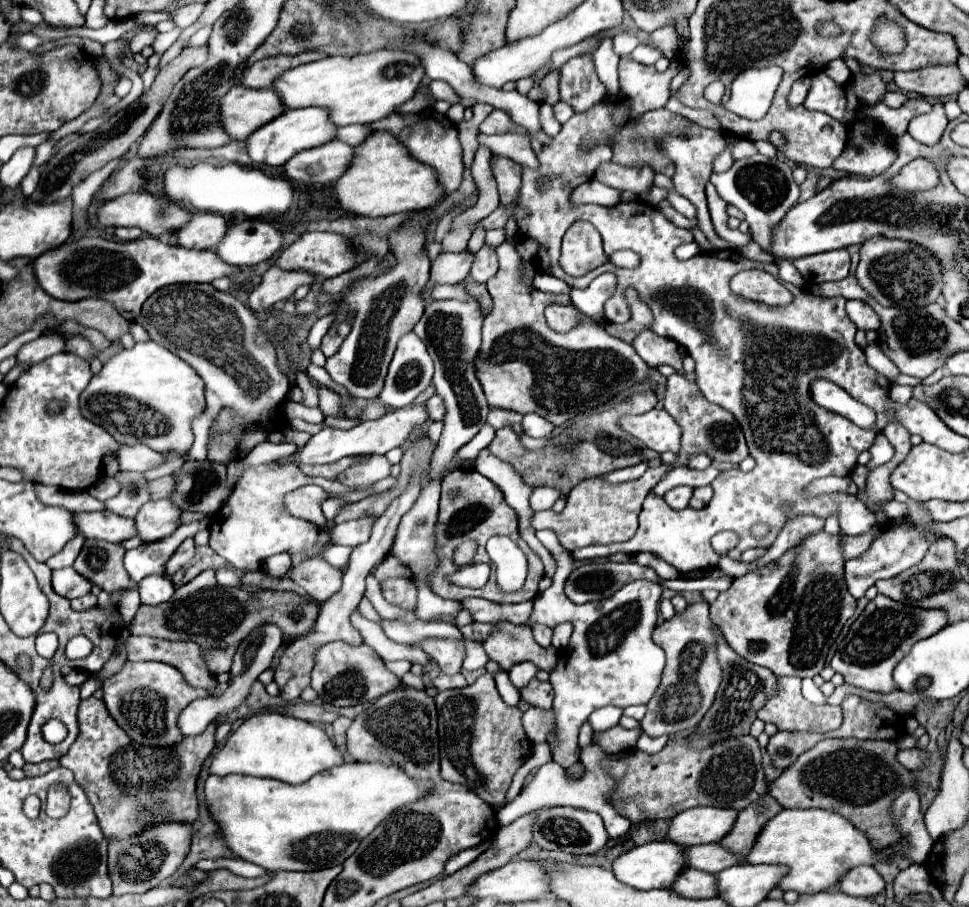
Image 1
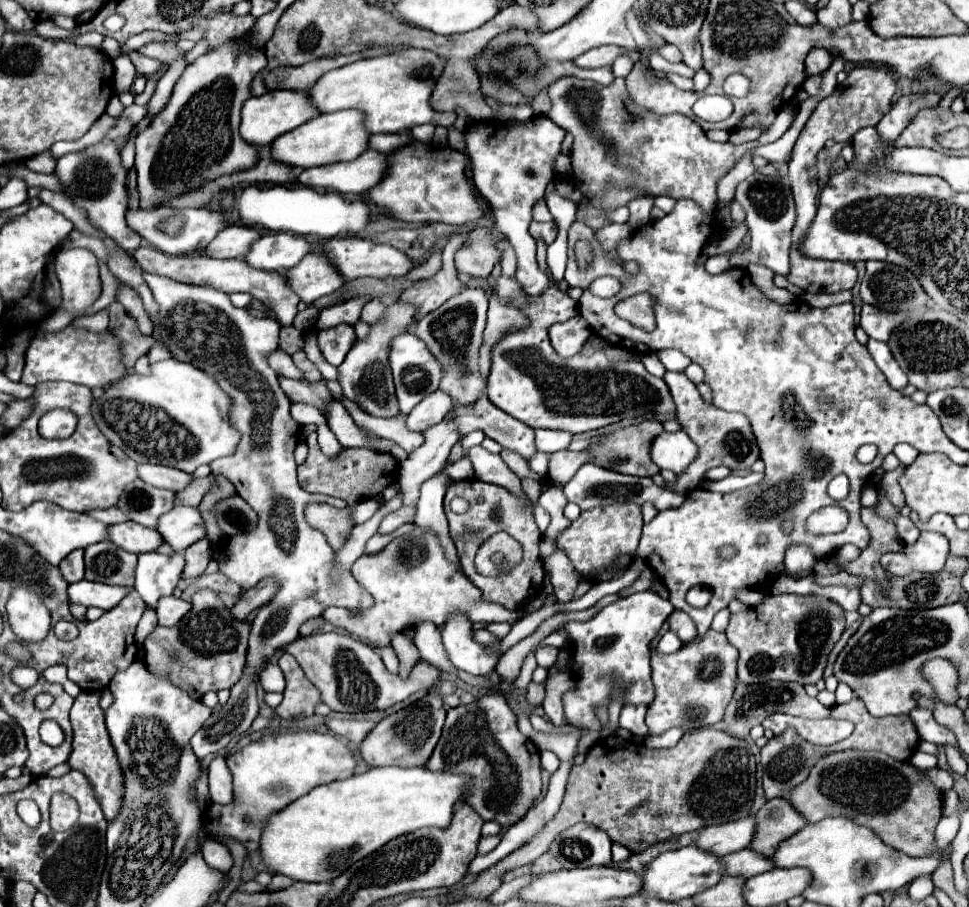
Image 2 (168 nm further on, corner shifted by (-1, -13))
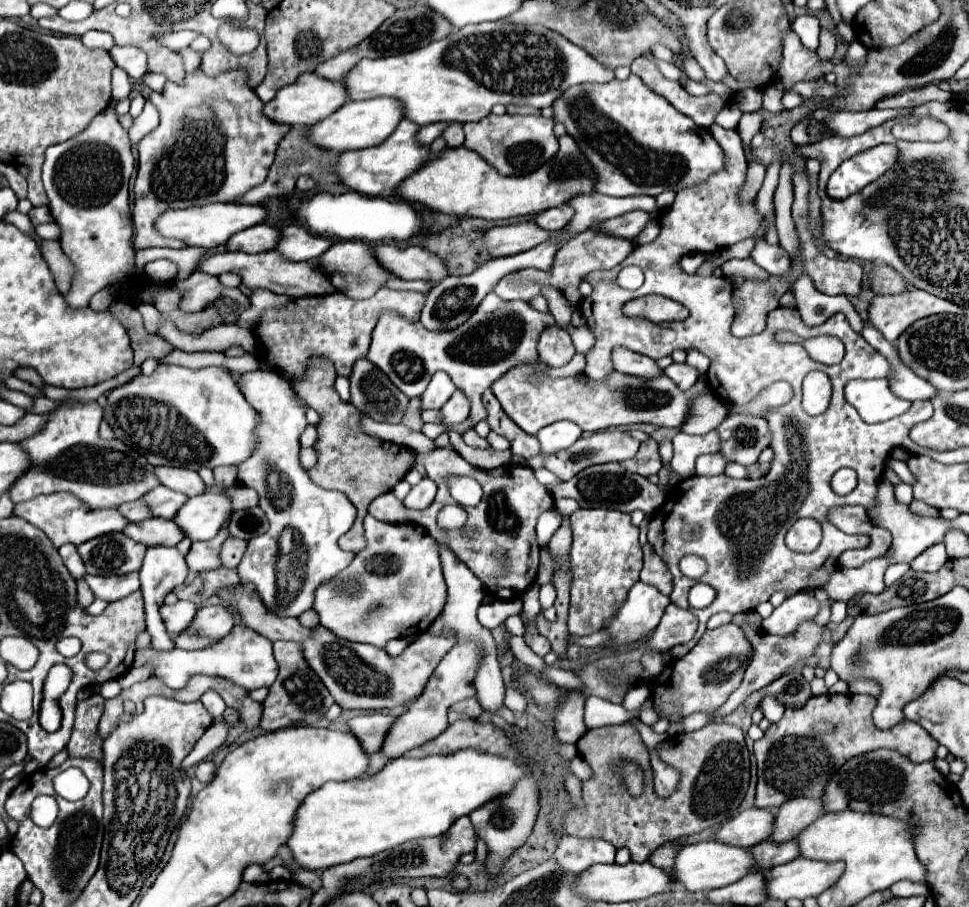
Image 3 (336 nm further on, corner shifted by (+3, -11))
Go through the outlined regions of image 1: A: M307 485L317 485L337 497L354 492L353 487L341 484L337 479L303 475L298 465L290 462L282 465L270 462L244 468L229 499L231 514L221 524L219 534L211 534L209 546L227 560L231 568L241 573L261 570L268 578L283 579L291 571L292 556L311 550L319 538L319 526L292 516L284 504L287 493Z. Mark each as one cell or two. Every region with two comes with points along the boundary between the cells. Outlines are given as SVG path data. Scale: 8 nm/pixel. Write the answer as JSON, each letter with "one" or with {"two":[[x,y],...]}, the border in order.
{"A":{"two":[[291,556],[286,552],[274,553],[260,565],[260,569]]}}

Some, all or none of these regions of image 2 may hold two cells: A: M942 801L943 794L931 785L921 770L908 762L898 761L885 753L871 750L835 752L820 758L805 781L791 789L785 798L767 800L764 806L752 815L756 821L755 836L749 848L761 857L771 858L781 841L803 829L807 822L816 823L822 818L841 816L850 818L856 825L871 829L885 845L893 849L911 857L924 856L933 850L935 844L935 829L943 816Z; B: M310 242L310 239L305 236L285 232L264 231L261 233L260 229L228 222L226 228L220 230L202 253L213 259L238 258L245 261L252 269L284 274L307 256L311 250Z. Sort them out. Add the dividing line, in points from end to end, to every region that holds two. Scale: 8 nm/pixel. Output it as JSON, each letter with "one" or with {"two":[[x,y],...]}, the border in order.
{"A":{"two":[[784,798],[795,810],[806,822]]},"B":{"two":[[261,233],[249,245],[243,255],[243,259]]}}

